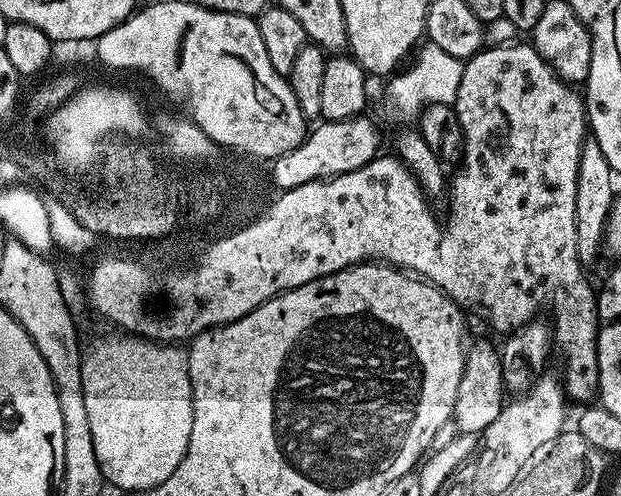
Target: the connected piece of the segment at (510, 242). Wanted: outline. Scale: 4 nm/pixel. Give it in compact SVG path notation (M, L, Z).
M510 42L508 44L494 44L492 46L482 47L480 52L476 52L474 56L469 57L468 60L464 61L465 69L463 70L463 78L459 78L459 94L457 95L455 101L455 107L457 110L457 117L459 118L459 126L461 127L461 133L463 134L463 138L465 139L465 147L461 154L461 159L459 161L459 167L457 173L452 173L451 183L447 188L447 201L449 200L449 217L445 220L445 225L441 225L439 221L433 217L433 212L429 209L430 201L427 199L424 192L422 192L420 186L417 185L417 180L406 170L405 165L401 163L400 160L397 159L396 155L389 154L389 156L385 156L386 154L378 155L377 159L372 160L371 162L367 162L367 166L359 166L359 170L351 170L347 174L339 174L338 176L329 176L326 180L312 180L311 182L303 182L303 186L295 186L294 188L286 188L280 194L281 196L277 196L273 201L270 202L269 205L267 203L264 205L263 211L260 214L254 215L252 219L242 225L241 228L235 229L233 232L228 235L222 237L220 240L214 240L213 243L208 243L204 245L196 253L197 261L194 264L181 264L178 268L159 268L163 266L154 267L152 263L142 262L139 259L134 258L124 258L125 260L101 260L97 265L93 268L93 273L88 273L87 276L87 300L88 303L93 306L94 310L98 312L99 315L102 316L105 320L110 320L111 323L114 324L114 329L120 330L125 334L132 334L135 336L140 336L142 340L152 340L158 344L176 344L180 345L182 342L192 341L193 337L200 334L200 332L206 332L209 328L218 328L220 324L230 324L231 322L235 322L239 318L243 318L247 315L251 310L255 310L259 307L263 302L267 302L271 298L275 298L281 292L290 292L291 290L295 290L299 286L303 286L307 282L315 282L319 278L323 278L324 276L330 276L331 274L335 274L336 272L341 272L344 268L351 268L355 264L364 264L366 262L373 261L381 261L392 267L400 268L404 270L406 273L412 274L430 284L433 285L434 288L437 288L444 296L449 297L450 300L453 301L454 304L460 306L462 309L468 310L468 308L474 308L477 312L482 312L483 315L489 319L489 324L494 328L495 331L501 332L500 334L508 334L510 332L514 332L516 328L522 328L524 324L529 323L530 320L534 319L538 315L537 308L545 308L549 307L549 312L553 315L553 320L551 319L551 340L555 345L556 351L557 348L561 351L561 356L565 359L565 376L563 375L563 387L565 389L565 395L568 397L570 401L573 400L585 400L581 402L589 402L597 396L597 383L599 382L599 358L597 357L597 292L595 288L592 288L589 285L589 280L585 277L587 274L586 269L582 267L581 262L579 260L579 253L576 250L576 234L575 234L575 192L576 192L576 179L578 177L579 171L579 158L580 158L580 150L581 144L584 143L587 137L587 117L585 115L585 101L583 99L582 93L578 91L574 85L569 84L566 80L561 80L555 74L555 70L553 67L542 58L541 55L533 48L532 43L525 42L525 44L521 44L522 42Z

